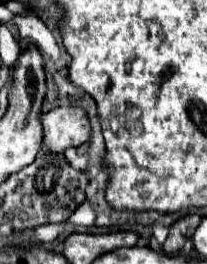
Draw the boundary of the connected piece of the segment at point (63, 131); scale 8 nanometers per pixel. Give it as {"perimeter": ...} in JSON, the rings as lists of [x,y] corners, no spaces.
{"perimeter":[[[62,106],[42,114],[44,150],[64,152],[66,148],[82,146],[90,140],[90,120],[80,106]]]}

